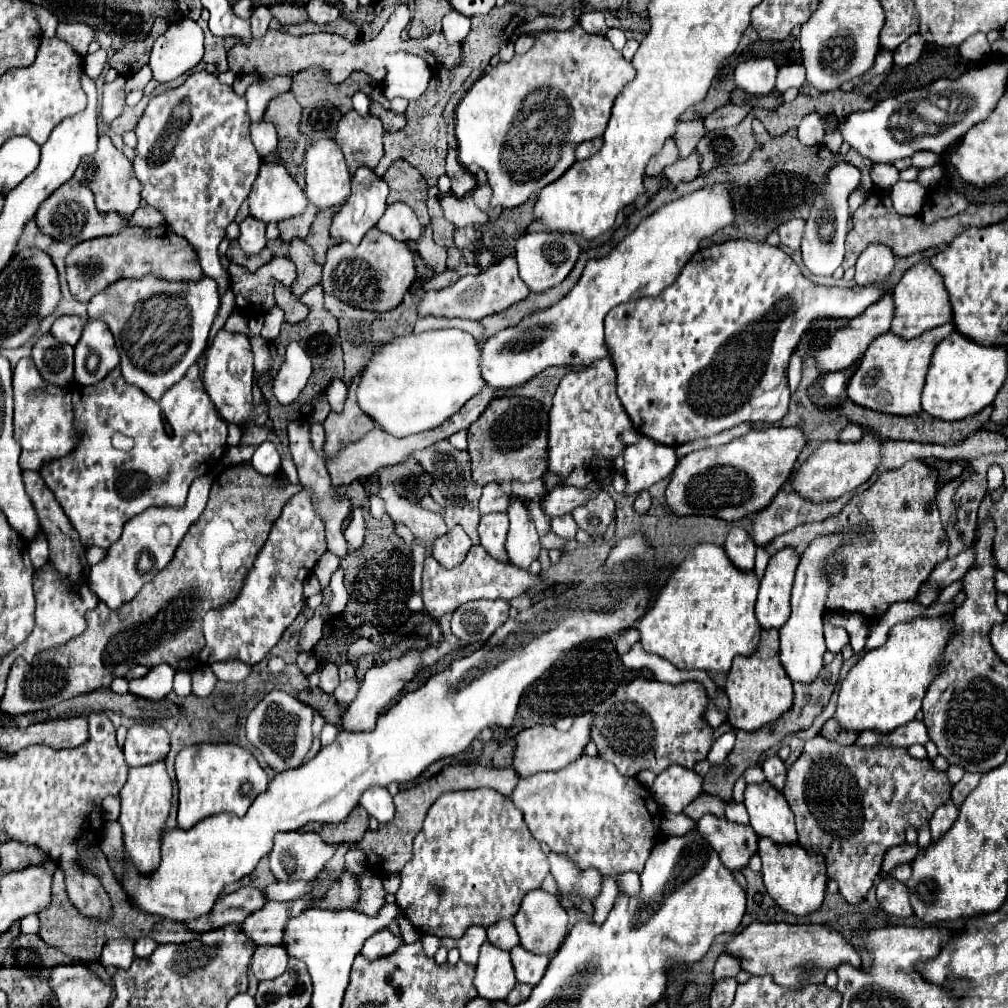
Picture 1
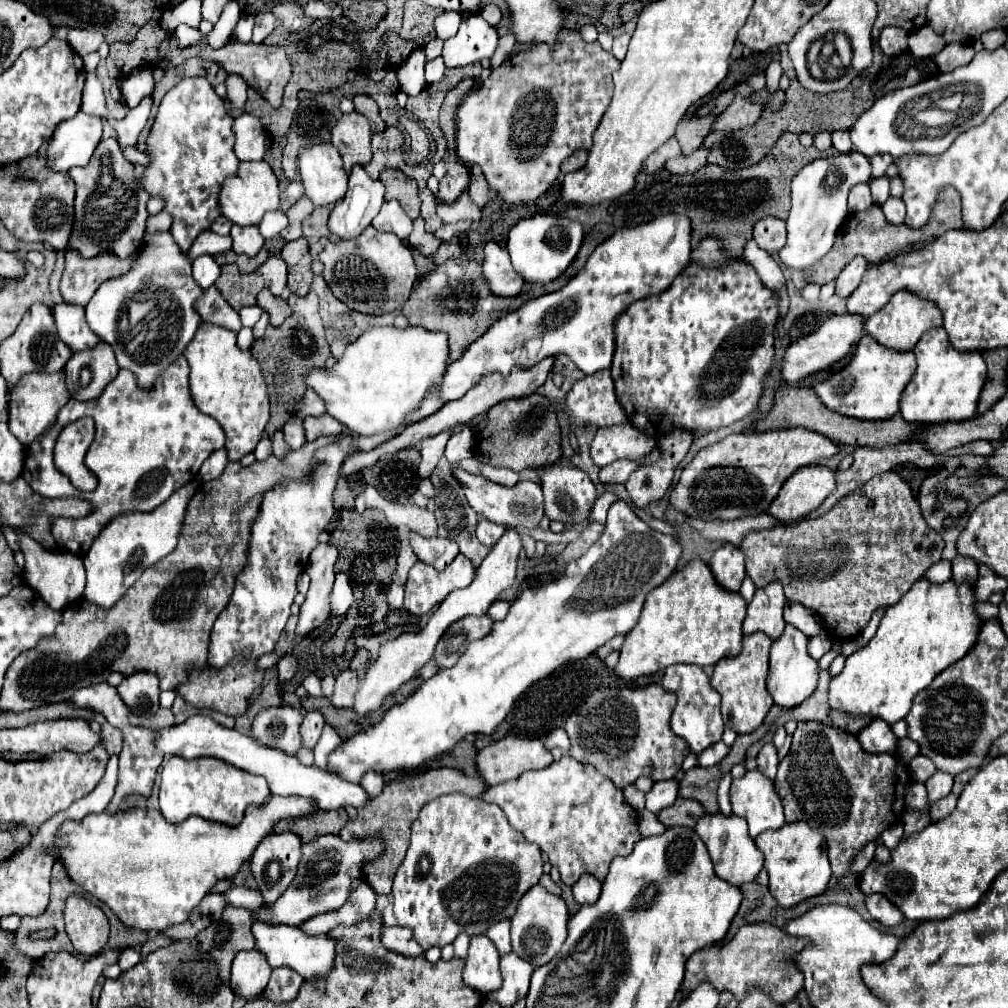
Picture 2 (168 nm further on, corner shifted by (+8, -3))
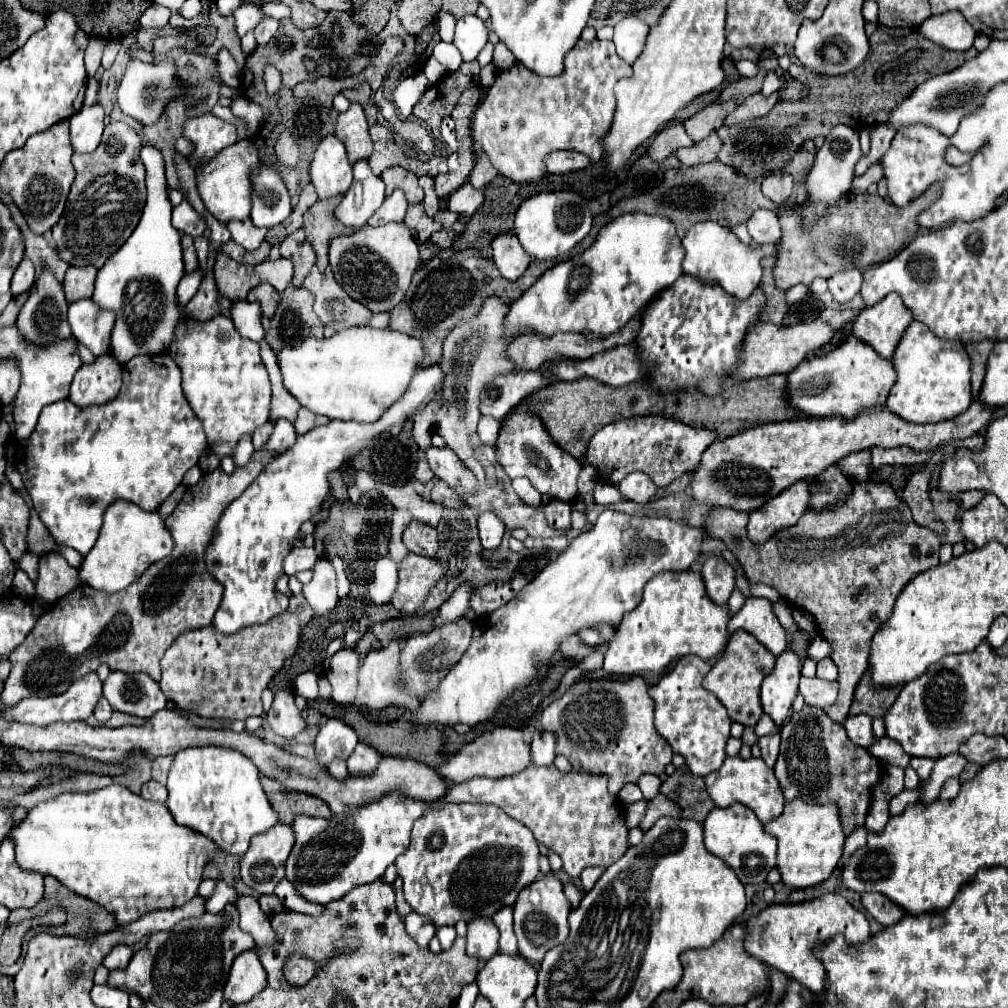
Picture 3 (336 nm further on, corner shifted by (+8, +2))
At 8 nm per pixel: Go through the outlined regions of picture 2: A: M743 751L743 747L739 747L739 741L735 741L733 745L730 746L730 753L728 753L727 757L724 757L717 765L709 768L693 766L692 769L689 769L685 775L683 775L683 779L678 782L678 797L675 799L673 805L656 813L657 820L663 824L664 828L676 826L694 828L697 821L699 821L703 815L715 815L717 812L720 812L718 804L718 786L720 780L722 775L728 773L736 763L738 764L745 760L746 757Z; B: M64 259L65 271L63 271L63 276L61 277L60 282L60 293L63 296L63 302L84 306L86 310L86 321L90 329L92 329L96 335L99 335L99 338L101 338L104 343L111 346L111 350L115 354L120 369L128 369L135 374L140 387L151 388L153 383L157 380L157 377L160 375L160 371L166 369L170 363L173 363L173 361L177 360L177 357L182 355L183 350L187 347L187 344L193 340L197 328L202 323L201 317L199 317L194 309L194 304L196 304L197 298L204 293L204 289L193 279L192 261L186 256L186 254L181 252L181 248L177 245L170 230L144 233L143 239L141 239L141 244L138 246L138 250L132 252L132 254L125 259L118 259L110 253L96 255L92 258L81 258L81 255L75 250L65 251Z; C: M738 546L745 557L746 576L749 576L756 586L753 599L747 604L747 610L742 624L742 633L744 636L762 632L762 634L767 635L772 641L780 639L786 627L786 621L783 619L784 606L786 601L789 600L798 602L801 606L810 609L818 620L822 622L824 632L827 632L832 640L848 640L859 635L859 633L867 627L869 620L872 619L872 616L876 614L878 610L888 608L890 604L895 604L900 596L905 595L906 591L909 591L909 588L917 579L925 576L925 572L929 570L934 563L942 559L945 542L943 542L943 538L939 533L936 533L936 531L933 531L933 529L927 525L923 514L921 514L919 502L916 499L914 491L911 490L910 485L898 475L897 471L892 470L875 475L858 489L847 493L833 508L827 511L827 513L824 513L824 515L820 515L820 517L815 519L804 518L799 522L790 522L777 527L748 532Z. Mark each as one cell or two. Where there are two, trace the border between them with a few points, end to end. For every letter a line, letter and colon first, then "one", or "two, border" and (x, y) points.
A: two, border (678, 797), (692, 798), (700, 804), (706, 813)
B: two, border (136, 252), (130, 267), (117, 276), (112, 276), (105, 280), (92, 294), (85, 306)
C: two, border (756, 588), (776, 581), (782, 587), (783, 594), (788, 599)

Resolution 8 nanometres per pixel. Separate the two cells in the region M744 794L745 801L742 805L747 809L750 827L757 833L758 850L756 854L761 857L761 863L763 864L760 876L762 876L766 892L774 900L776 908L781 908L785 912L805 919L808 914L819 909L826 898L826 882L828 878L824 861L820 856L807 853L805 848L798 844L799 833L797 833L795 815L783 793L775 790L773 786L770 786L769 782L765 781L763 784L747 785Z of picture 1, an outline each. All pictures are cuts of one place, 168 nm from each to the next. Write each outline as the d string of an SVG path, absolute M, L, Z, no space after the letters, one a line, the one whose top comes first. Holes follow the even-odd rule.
M769 782L747 785L742 805L747 809L750 827L758 839L770 838L777 844L797 844L796 820L783 793Z
M770 838L758 839L758 850L756 854L761 857L761 863L763 864L760 876L762 876L766 892L774 900L776 908L781 908L785 912L805 919L808 914L815 912L815 910L821 907L822 902L826 898L826 882L828 878L826 876L824 861L820 856L807 853L805 848L802 848L798 843L781 845L773 842Z

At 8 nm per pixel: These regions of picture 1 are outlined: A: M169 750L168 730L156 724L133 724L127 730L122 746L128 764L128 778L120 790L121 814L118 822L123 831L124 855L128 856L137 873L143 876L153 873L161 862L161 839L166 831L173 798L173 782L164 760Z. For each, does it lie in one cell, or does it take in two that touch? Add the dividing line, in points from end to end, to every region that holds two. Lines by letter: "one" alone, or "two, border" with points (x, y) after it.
A: two, border (163, 759), (157, 759), (145, 765), (128, 767)

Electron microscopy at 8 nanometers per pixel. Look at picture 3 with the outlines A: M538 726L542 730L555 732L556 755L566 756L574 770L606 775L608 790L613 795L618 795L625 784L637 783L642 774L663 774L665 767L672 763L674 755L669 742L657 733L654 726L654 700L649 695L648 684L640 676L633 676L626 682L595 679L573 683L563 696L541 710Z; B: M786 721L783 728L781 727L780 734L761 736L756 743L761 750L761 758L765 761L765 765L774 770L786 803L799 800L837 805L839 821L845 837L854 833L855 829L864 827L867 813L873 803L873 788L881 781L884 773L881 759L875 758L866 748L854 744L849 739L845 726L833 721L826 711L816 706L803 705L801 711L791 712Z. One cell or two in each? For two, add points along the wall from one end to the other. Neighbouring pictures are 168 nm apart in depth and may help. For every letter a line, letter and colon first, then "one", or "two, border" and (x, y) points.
A: one
B: two, border (780, 734), (779, 751), (773, 768)

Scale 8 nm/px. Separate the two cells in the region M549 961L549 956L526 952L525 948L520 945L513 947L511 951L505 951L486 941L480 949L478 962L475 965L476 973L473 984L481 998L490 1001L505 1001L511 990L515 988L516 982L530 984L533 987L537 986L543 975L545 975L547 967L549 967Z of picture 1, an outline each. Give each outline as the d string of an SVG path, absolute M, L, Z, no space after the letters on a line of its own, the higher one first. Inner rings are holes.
M486 941L480 949L473 984L481 998L505 999L517 982L510 951L500 950Z
M520 945L510 951L511 962L515 971L517 983L523 982L530 986L537 986L549 967L550 957L545 954L532 954Z

